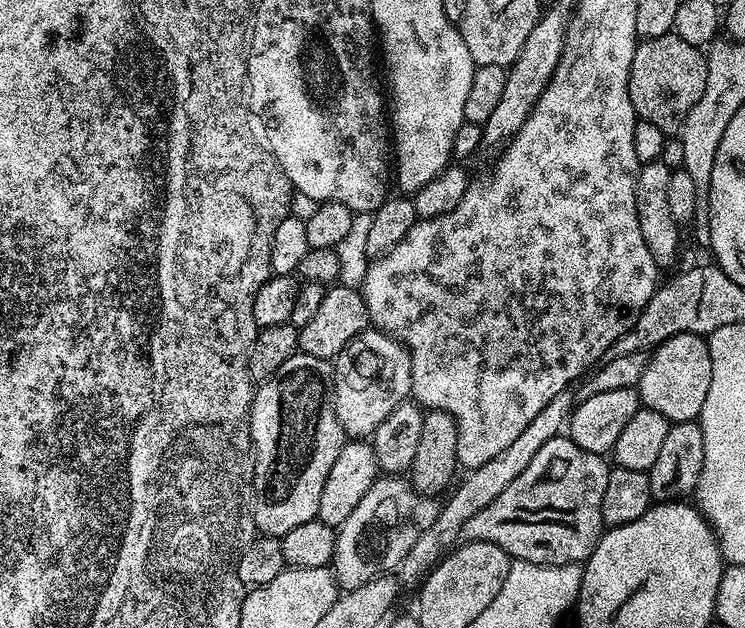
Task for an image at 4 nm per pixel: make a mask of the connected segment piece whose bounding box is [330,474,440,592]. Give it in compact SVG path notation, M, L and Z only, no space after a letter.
M396 474L381 475L336 533L330 567L337 585L344 592L358 590L358 586L399 569L402 558L410 554L410 546L422 538L439 513L440 504L431 496L415 492L407 479Z

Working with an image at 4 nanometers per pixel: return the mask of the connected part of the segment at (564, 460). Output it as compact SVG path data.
M567 435L550 438L550 442L534 454L530 466L526 466L526 470L522 470L522 474L518 474L518 478L498 494L498 498L494 498L490 506L478 510L478 514L464 524L463 539L494 542L494 546L502 546L512 560L535 564L580 564L595 550L606 528L602 518L602 497L609 467L609 461L601 453L582 450L582 446L568 439Z

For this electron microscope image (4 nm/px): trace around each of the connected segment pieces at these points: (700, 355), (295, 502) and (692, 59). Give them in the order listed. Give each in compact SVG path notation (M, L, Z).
M674 334L652 349L638 385L643 407L658 410L672 424L696 420L710 389L711 360L708 342L698 334Z
M297 350L269 380L263 381L253 391L252 409L248 412L248 433L252 435L252 517L256 523L257 533L265 536L281 537L290 534L297 526L302 526L302 522L310 522L316 519L318 514L318 498L322 498L322 486L326 486L326 474L330 474L330 466L334 466L334 461L346 443L346 437L338 418L332 409L332 364L322 358L314 358L310 354Z
M675 32L640 40L630 66L630 102L637 117L658 126L665 134L679 133L686 116L706 89L707 55L701 49L682 42Z

